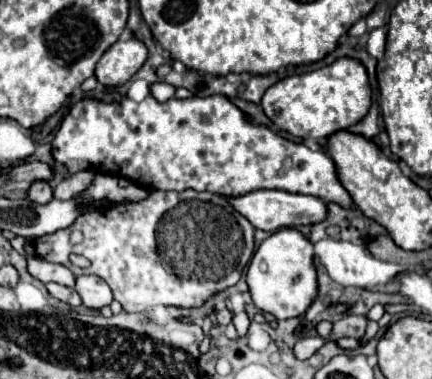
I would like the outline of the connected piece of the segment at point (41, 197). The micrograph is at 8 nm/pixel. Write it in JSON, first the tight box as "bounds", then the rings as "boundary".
{"bounds":[27,182,53,204],"boundary":[[[33,182],[27,196],[29,196],[29,200],[33,200],[37,204],[47,204],[53,198],[53,190],[47,182]]]}

